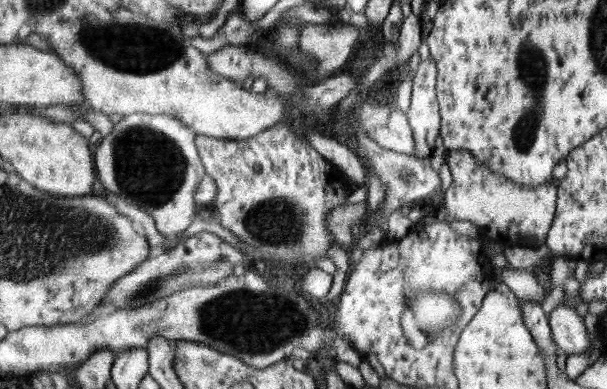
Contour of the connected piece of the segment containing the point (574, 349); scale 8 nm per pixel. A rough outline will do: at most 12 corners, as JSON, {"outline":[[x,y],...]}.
{"outline":[[557,305],[548,317],[560,352],[582,354],[589,346],[584,319]]}

